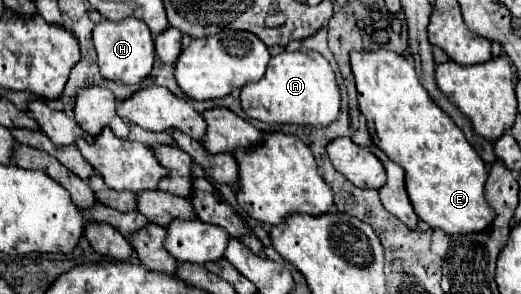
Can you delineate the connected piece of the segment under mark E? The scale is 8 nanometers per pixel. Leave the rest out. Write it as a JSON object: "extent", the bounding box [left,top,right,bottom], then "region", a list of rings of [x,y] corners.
{"extent":[351,47,493,236],"region":[[[384,47],[363,54],[351,54],[351,70],[355,76],[357,92],[359,92],[359,108],[367,118],[367,128],[375,146],[379,146],[393,162],[397,162],[405,170],[405,186],[409,200],[415,208],[419,220],[427,222],[433,230],[439,228],[449,236],[461,236],[471,232],[483,232],[493,224],[493,208],[485,200],[485,182],[487,182],[487,166],[473,150],[473,146],[465,140],[459,126],[445,114],[437,102],[429,96],[429,92],[421,86],[415,66],[401,54]]]}

